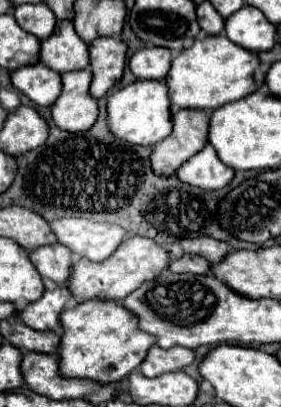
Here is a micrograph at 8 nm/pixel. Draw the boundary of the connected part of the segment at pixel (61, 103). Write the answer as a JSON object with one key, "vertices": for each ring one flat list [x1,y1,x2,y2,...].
{"vertices":[[91,69,63,73,63,93,51,107,57,127,73,133,81,133,93,127,99,115,99,105,89,95,91,79]]}

